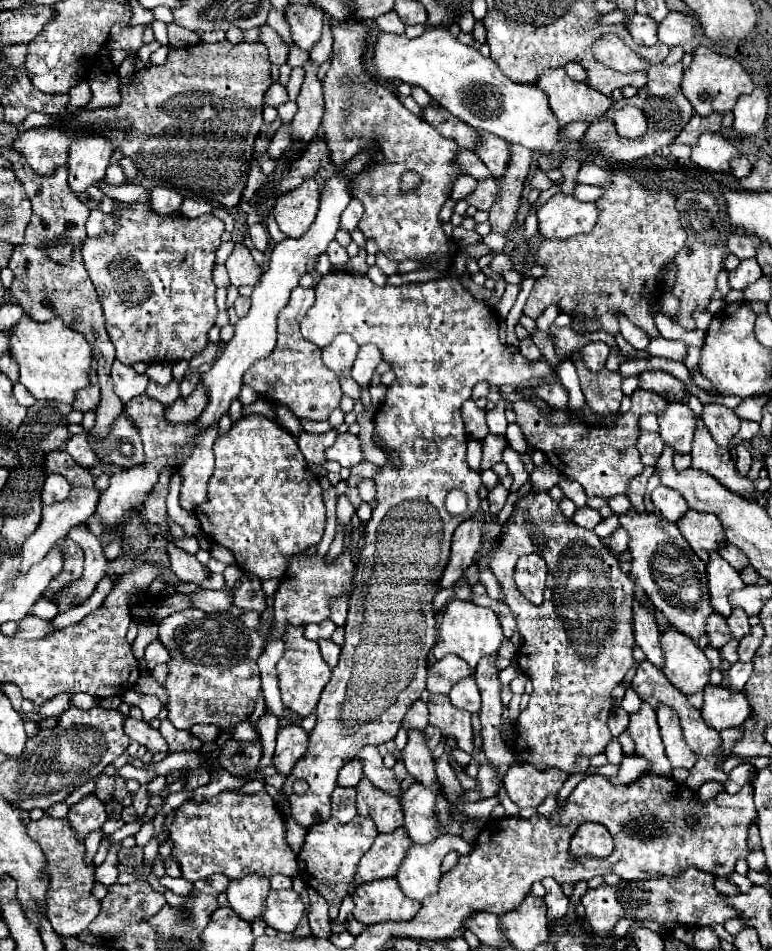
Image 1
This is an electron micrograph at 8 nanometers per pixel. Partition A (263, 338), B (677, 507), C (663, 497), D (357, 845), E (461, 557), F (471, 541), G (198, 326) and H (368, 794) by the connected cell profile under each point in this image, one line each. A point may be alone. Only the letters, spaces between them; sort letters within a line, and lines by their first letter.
A
B C
D
E F
G
H

